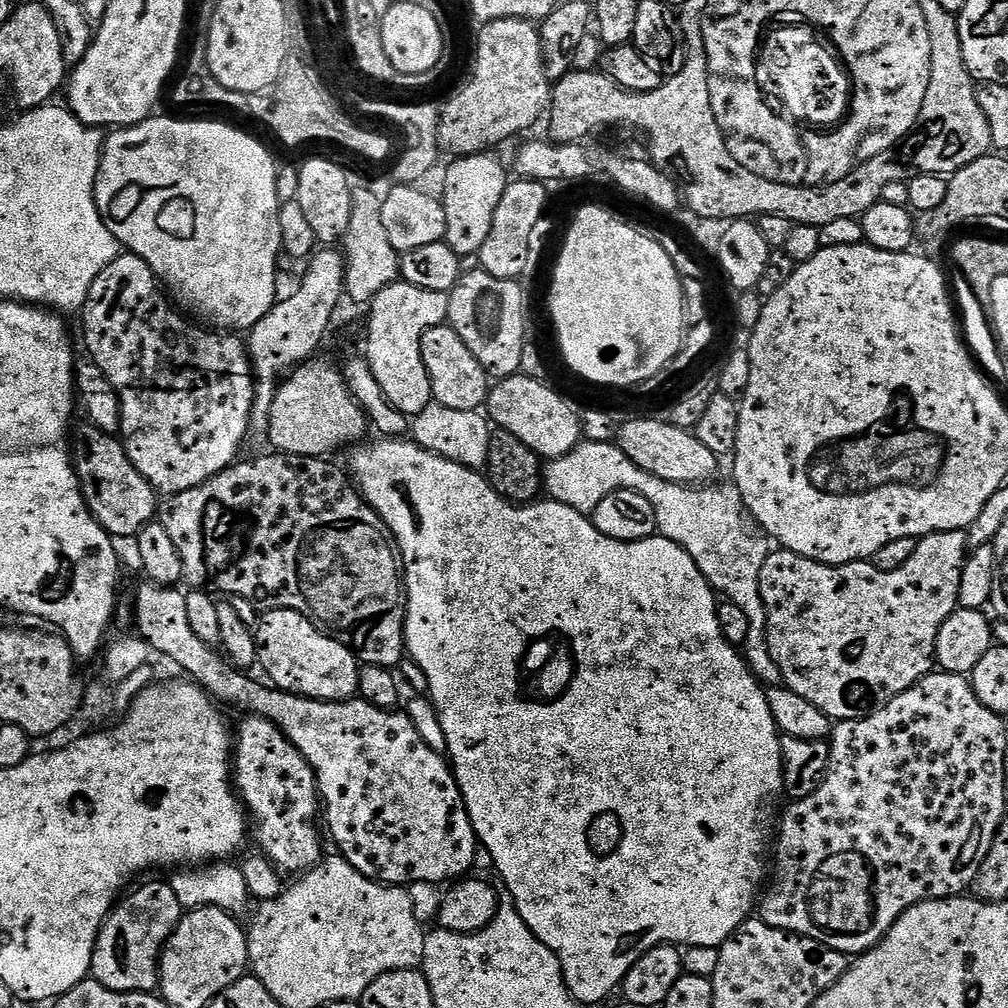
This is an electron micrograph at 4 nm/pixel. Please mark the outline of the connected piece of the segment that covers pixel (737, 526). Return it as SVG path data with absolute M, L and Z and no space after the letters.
M584 440L574 450L570 450L570 454L559 456L556 460L549 460L542 468L543 491L551 499L578 510L586 517L591 517L592 512L598 510L598 502L602 502L602 498L606 498L610 494L621 492L621 490L642 494L642 498L646 498L646 502L650 502L650 506L654 506L659 535L682 546L682 550L686 550L686 554L690 554L690 558L694 558L694 566L698 566L698 570L702 570L710 587L719 593L727 603L738 606L745 612L746 619L750 622L750 634L748 641L742 646L742 655L748 667L752 669L753 676L760 681L761 685L768 688L779 688L784 684L784 679L768 649L768 615L760 593L762 562L766 562L770 544L762 535L761 529L753 520L748 509L744 507L744 499L735 483L716 483L712 482L707 486L693 486L678 482L666 482L662 478L658 478L654 474L646 474L646 470L634 466L634 462L630 462L630 458L626 458L626 454L619 444L606 441Z

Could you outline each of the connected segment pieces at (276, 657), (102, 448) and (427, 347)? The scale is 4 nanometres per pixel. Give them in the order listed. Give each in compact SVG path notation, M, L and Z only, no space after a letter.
M269 608L259 617L254 631L256 634L256 659L259 667L264 667L265 674L269 676L267 679L271 681L275 687L279 688L281 692L292 692L295 696L307 696L309 700L350 700L359 693L359 676L362 665L360 661L357 660L355 652L346 647L342 642L338 642L335 636L328 636L324 632L319 632L302 614L298 614L289 608Z
M91 426L75 436L70 444L72 464L80 479L80 489L92 517L108 531L113 538L140 535L146 525L153 523L158 516L158 493L138 474L134 462L126 454L123 443L113 433L103 432Z
M442 323L428 328L426 334L422 334L420 349L435 403L450 406L450 410L470 410L471 412L479 412L487 405L490 391L488 372L480 365L478 358L470 354L466 342L458 338L458 334L452 327Z

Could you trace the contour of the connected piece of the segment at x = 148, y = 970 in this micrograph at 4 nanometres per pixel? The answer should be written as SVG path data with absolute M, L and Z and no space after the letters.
M171 883L144 884L137 892L131 892L109 912L100 928L90 976L115 992L155 993L160 983L160 953L178 926L182 909Z

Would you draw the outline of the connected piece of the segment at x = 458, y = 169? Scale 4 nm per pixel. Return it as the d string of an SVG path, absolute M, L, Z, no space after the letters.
M479 152L453 159L444 176L444 186L440 201L446 210L446 234L443 241L462 258L477 255L486 237L490 234L490 224L494 210L498 208L502 194L510 183L505 166L492 152Z

